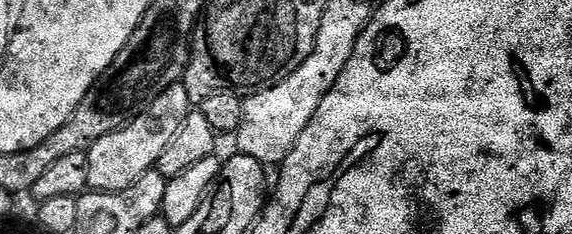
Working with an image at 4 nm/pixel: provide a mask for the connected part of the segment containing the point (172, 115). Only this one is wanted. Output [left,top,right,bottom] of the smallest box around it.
[88,82,193,192]

